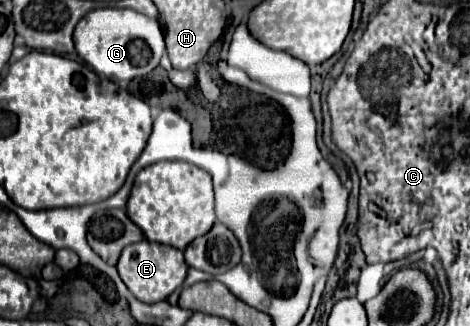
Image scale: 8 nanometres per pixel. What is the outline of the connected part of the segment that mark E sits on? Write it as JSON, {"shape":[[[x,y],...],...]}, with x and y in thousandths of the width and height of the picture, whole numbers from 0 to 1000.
{"shape":[[[300,736],[300,742],[266,755],[249,804],[249,828],[253,828],[257,859],[283,896],[287,914],[296,914],[300,926],[343,926],[343,920],[355,920],[355,908],[389,871],[402,816],[394,810],[385,767],[368,755]]]}

